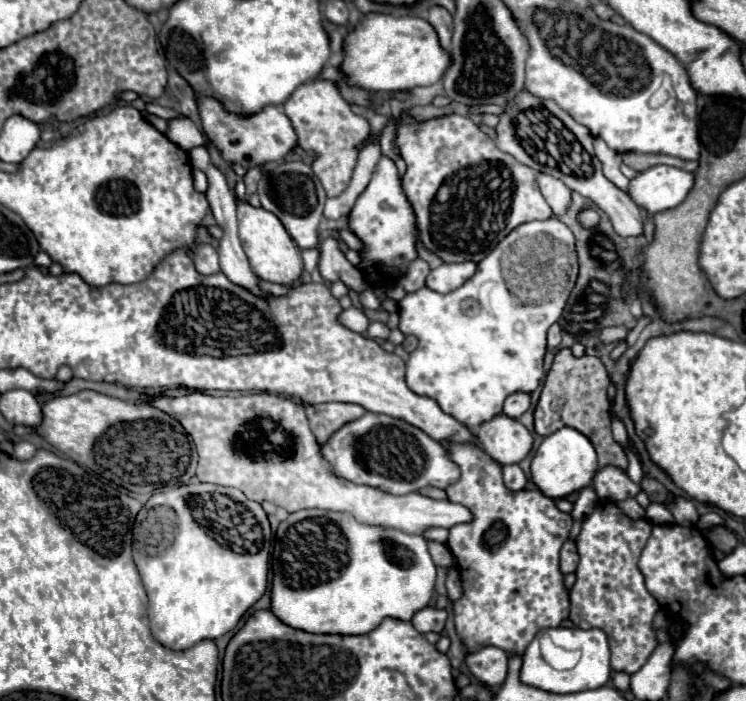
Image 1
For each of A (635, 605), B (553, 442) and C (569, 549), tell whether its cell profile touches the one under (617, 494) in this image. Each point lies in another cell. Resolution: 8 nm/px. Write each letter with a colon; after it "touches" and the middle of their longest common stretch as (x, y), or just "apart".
A: touches (607, 500)
B: touches (593, 477)
C: apart

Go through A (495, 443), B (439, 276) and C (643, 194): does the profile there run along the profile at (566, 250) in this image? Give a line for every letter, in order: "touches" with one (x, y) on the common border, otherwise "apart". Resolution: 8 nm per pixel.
A: touches (487, 420)
B: touches (454, 289)
C: apart

